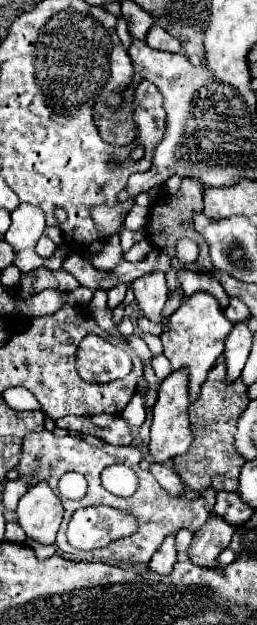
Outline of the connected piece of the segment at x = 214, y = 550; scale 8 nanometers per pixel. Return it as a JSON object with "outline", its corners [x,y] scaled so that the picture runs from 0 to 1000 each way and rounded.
{"outline":[[[825,824],[802,840],[786,840],[755,856],[732,878],[732,891],[747,901],[778,907],[856,907],[848,888],[895,872],[911,843],[887,840],[864,827]]]}

